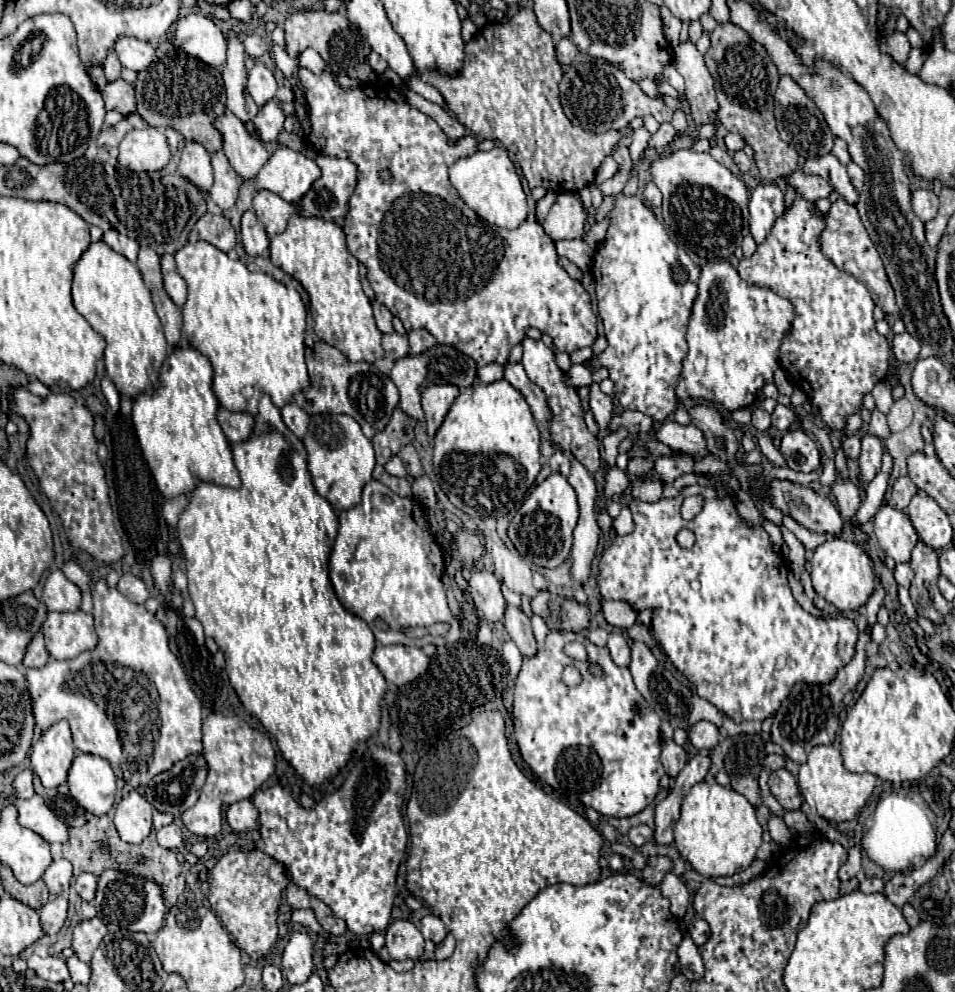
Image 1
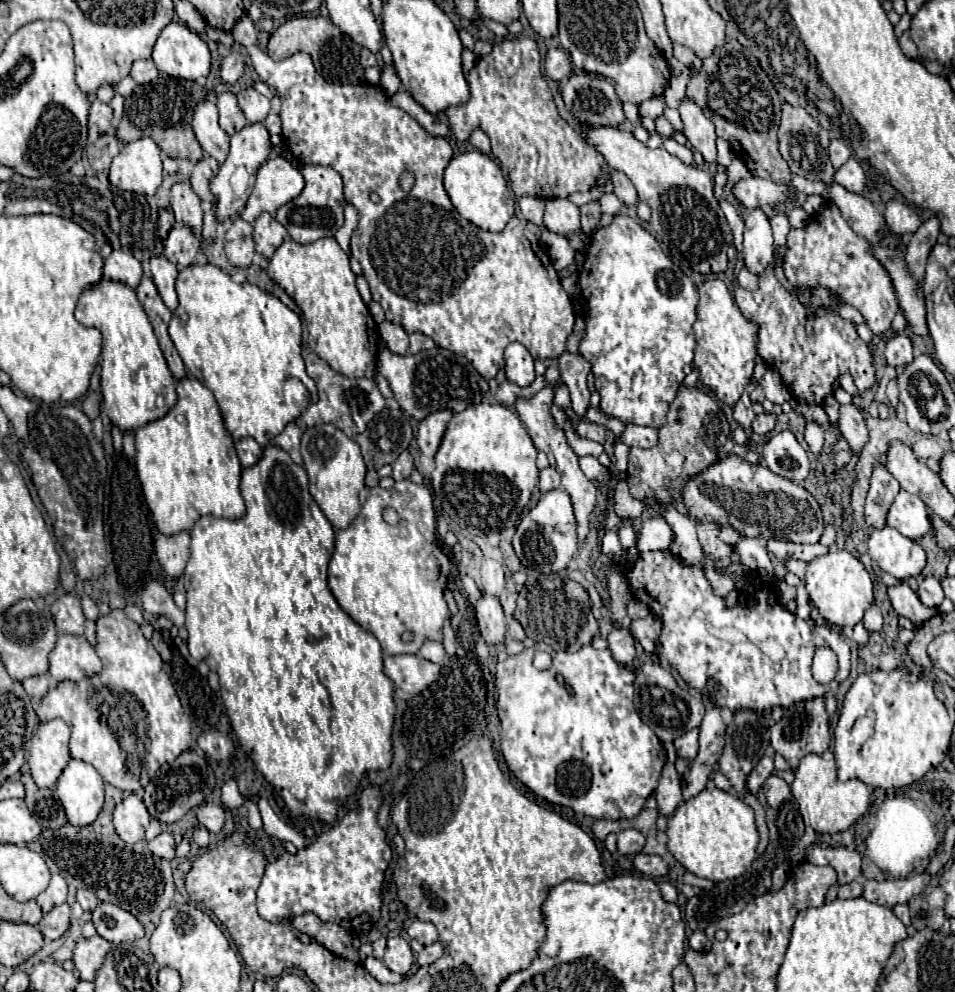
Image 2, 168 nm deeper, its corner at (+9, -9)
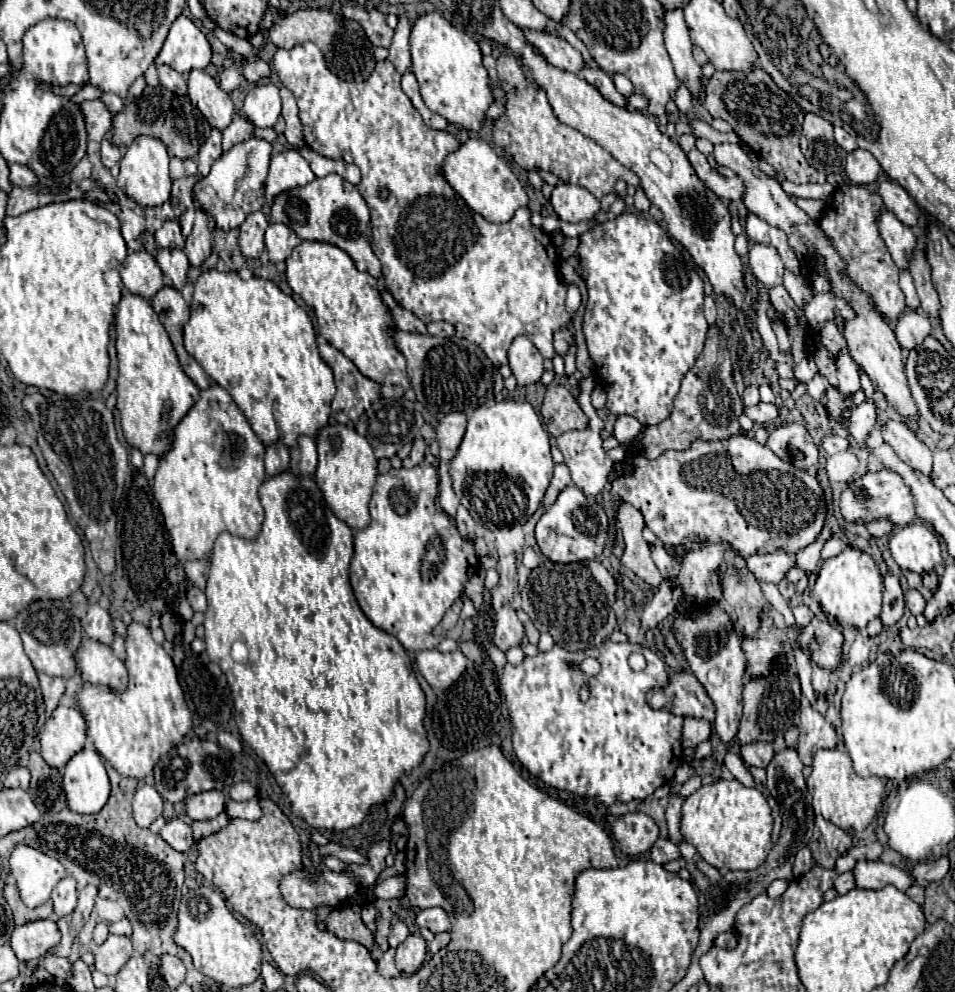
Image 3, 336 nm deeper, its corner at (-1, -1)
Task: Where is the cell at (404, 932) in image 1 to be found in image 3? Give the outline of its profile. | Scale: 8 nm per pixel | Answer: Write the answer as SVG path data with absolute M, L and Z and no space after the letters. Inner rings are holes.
M410 934L396 950L396 966L404 974L414 974L426 960L426 942L420 934Z

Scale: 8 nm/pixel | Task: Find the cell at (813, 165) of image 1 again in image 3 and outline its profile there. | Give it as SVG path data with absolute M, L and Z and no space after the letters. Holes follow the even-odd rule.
M882 210L882 214L878 214L878 232L880 238L886 242L886 248L890 250L894 262L898 268L906 268L910 264L910 254L916 246L916 234L914 228L898 222L898 218L894 218L894 214L890 214L890 210Z

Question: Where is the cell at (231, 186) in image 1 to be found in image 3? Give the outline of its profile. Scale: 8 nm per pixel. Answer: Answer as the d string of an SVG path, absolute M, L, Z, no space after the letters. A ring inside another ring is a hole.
M212 130L210 138L204 142L204 146L198 152L198 172L200 176L210 174L212 164L222 156L222 134L220 130Z

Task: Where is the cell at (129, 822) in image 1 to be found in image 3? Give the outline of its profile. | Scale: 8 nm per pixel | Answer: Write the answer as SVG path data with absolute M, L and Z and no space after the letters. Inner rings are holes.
M148 784L140 786L134 794L132 810L134 810L134 820L142 828L148 828L158 816L162 816L162 798L156 792L156 788Z

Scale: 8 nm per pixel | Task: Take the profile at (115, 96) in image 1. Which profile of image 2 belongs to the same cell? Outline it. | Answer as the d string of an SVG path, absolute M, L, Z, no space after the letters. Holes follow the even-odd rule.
M94 100L88 114L88 142L108 132L110 120L112 120L112 108L100 100Z

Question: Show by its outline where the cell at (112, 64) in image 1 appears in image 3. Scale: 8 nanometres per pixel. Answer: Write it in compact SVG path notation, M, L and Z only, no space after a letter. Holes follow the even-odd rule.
M104 92L100 98L102 98L102 102L106 104L106 108L108 108L110 112L114 112L114 114L116 114L116 112L120 112L120 110L124 108L124 100L122 100L118 94Z

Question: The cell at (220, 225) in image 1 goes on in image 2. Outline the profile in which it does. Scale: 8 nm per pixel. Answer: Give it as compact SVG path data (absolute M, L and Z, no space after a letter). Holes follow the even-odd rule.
M174 224L164 240L164 256L180 268L190 266L196 260L200 248L202 248L202 238L192 234L192 230L188 230L188 226L184 224L182 226Z

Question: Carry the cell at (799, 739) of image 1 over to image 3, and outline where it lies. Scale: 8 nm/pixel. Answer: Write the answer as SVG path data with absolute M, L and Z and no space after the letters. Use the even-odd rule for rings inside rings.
M804 708L800 712L800 736L796 752L800 760L810 766L812 756L820 748L836 748L838 736L834 726L814 708Z

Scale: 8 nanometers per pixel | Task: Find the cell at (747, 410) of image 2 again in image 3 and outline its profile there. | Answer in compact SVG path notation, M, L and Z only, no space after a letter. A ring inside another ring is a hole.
M756 384L746 386L746 390L742 394L742 400L744 400L744 406L756 406L760 402L760 398L758 398L758 386Z

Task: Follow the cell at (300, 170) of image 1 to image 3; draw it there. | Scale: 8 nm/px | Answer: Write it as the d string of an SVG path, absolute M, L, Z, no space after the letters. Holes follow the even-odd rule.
M288 148L288 150L272 156L270 174L268 174L268 180L264 186L264 194L266 194L264 212L270 214L270 206L278 194L298 188L298 186L306 186L314 178L316 176L310 170L310 164L300 156L298 150Z

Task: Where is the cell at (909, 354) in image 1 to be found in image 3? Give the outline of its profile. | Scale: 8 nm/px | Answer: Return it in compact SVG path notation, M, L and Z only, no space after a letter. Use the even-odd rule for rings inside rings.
M906 310L896 324L896 338L904 350L918 348L922 340L930 334L930 320L924 314L918 314L914 310Z

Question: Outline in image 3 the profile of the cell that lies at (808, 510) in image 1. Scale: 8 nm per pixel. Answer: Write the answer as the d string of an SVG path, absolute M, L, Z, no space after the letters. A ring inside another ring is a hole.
M744 434L718 442L698 440L688 450L668 450L658 460L634 456L634 472L628 476L614 476L612 494L638 508L646 526L666 544L666 548L686 544L686 550L696 550L706 542L730 542L742 556L774 552L778 548L796 554L812 544L826 524L826 498L818 480L806 470L782 462L770 448ZM698 536L706 536L706 540L698 542Z

